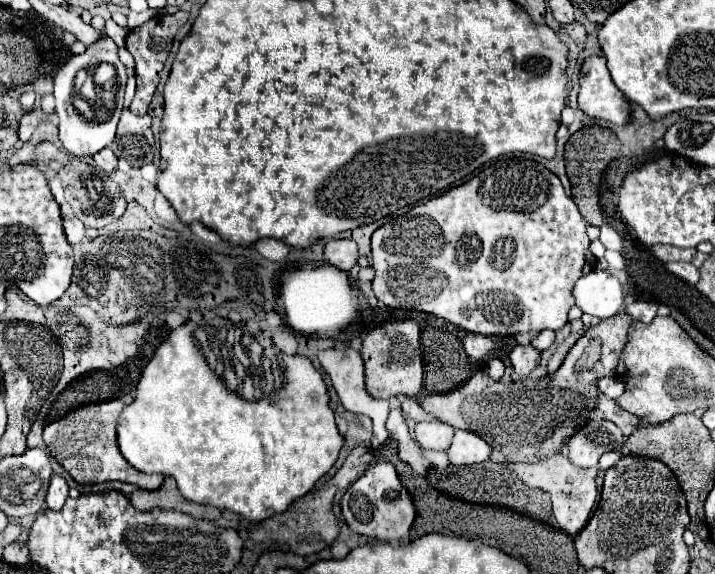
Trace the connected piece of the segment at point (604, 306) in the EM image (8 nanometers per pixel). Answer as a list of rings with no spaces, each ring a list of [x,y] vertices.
[[[594,268],[586,276],[582,276],[574,288],[572,296],[576,306],[594,318],[610,318],[618,314],[624,306],[624,292],[618,278],[608,274],[606,270]]]

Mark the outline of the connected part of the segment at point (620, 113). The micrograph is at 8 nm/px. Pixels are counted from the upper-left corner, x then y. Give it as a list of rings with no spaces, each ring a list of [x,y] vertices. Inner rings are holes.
[[[590,56],[584,60],[580,70],[578,108],[590,118],[608,120],[616,126],[624,126],[628,122],[630,104],[614,86],[604,56]]]

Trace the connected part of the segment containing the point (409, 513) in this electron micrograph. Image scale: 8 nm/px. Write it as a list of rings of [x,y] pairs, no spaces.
[[[382,460],[370,466],[364,476],[360,476],[354,484],[348,486],[348,490],[340,500],[340,506],[342,506],[342,516],[346,524],[354,532],[368,538],[378,538],[382,542],[390,542],[390,544],[402,542],[408,536],[408,530],[416,516],[416,510],[410,504],[410,496],[406,488],[400,484],[396,468],[390,462],[382,462]]]

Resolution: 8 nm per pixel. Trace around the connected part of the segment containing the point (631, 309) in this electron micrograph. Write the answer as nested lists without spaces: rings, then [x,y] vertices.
[[[634,300],[624,308],[634,320],[642,320],[642,322],[652,322],[652,318],[656,316],[658,304],[656,302],[646,302],[646,300]]]

